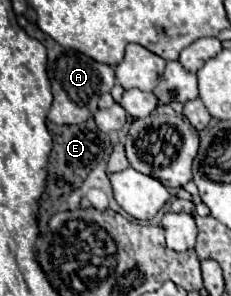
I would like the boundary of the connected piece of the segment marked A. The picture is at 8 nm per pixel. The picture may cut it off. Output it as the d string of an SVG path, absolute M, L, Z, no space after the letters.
M27 24L25 32L33 38L37 38L45 48L47 48L47 56L49 56L49 64L47 64L47 74L51 80L51 88L53 88L53 104L49 108L49 120L55 124L81 124L85 120L89 120L95 110L97 110L97 100L101 94L109 92L115 84L115 72L111 66L95 62L93 58L63 48L59 46L51 36L47 36L45 32L41 32L35 24Z

